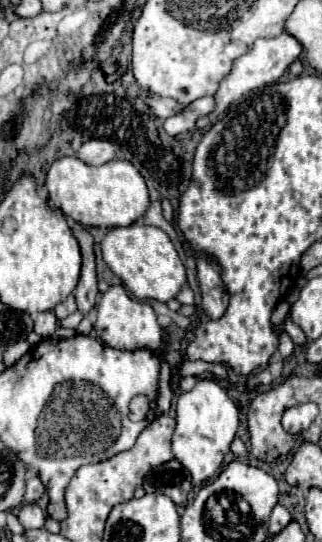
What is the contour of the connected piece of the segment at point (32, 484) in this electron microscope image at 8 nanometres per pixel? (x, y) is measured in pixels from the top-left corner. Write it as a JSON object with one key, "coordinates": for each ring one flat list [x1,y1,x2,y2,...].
{"coordinates":[[31,476,27,480,27,492,25,492,25,502,39,502,45,496,45,486,37,476]]}

